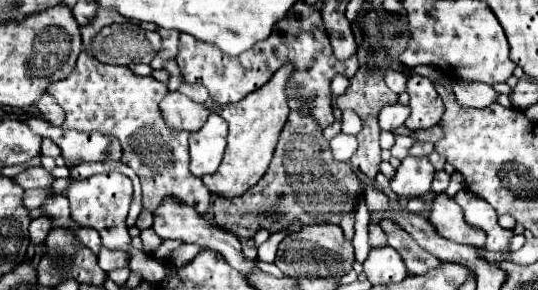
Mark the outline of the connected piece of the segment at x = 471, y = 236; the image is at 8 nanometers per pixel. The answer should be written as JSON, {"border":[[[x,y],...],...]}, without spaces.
{"border":[[[439,194],[431,204],[429,220],[435,224],[437,232],[443,238],[455,240],[459,244],[475,244],[485,246],[485,232],[467,224],[463,218],[463,210],[453,198],[447,198],[445,194]]]}

